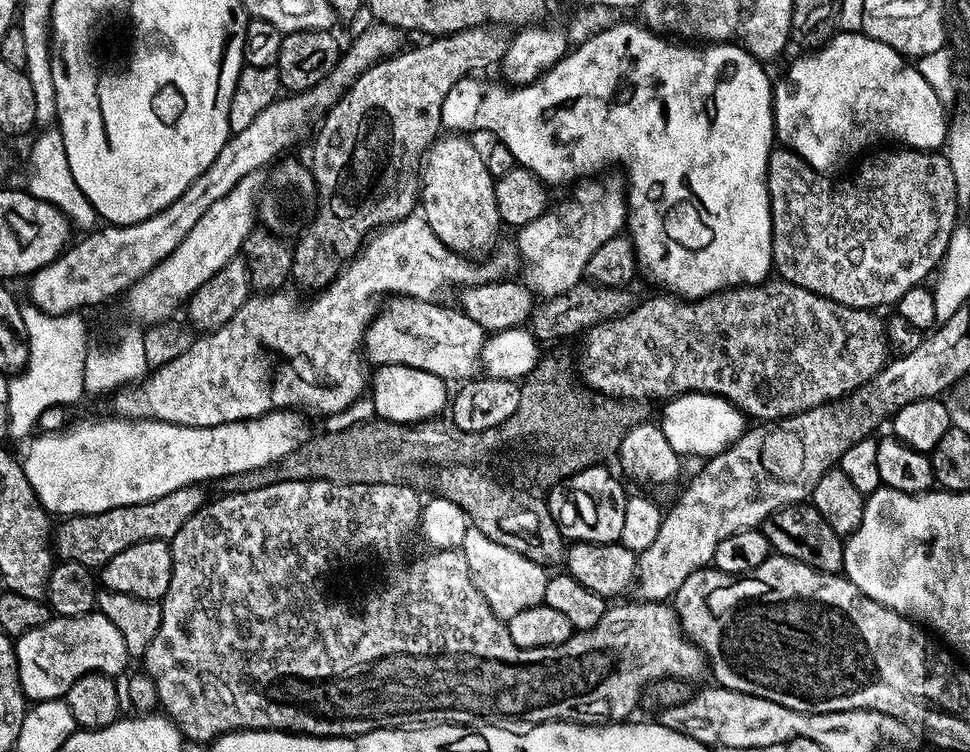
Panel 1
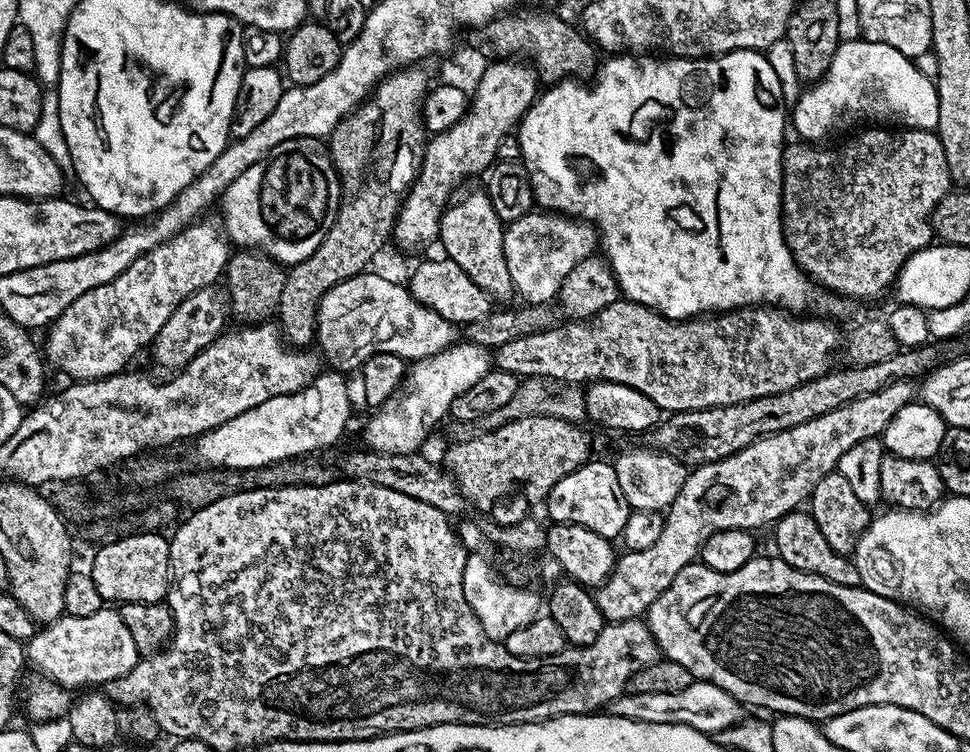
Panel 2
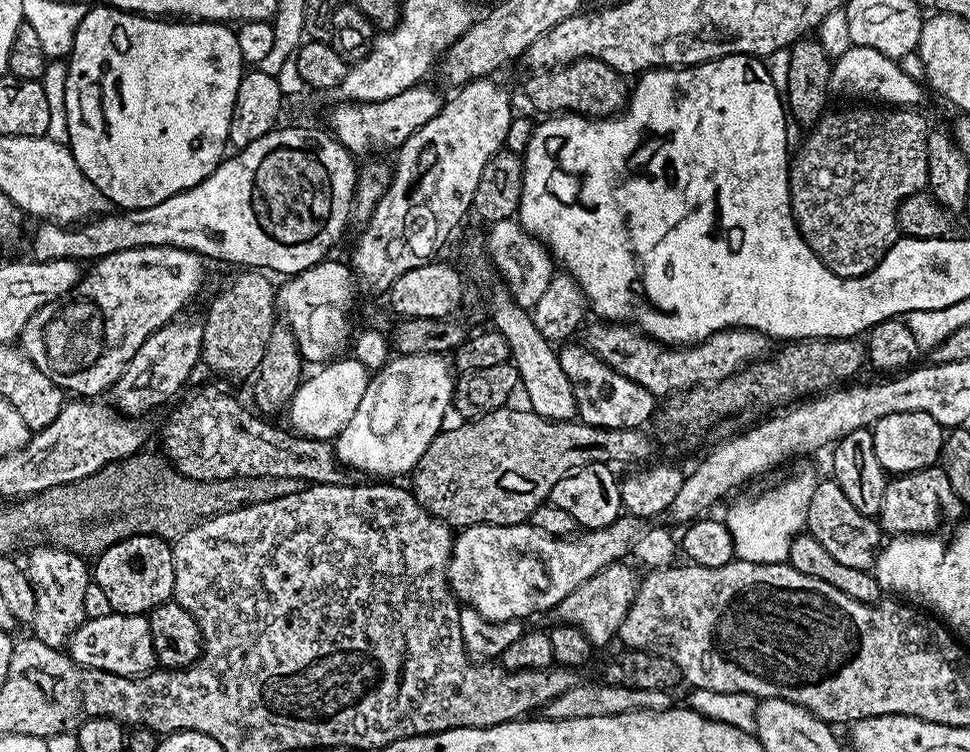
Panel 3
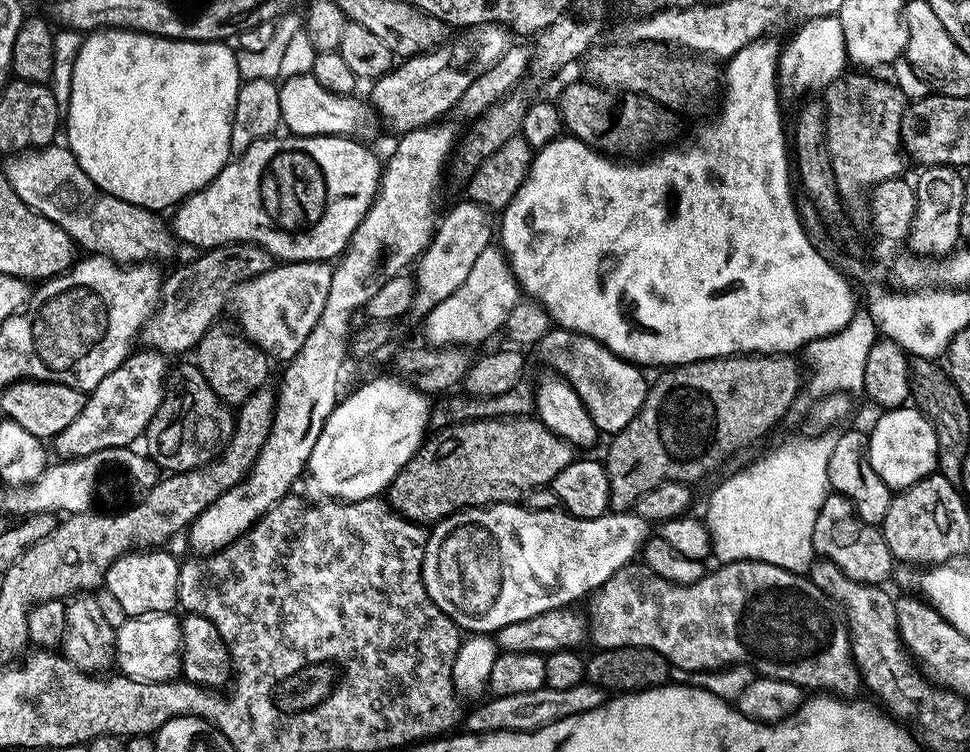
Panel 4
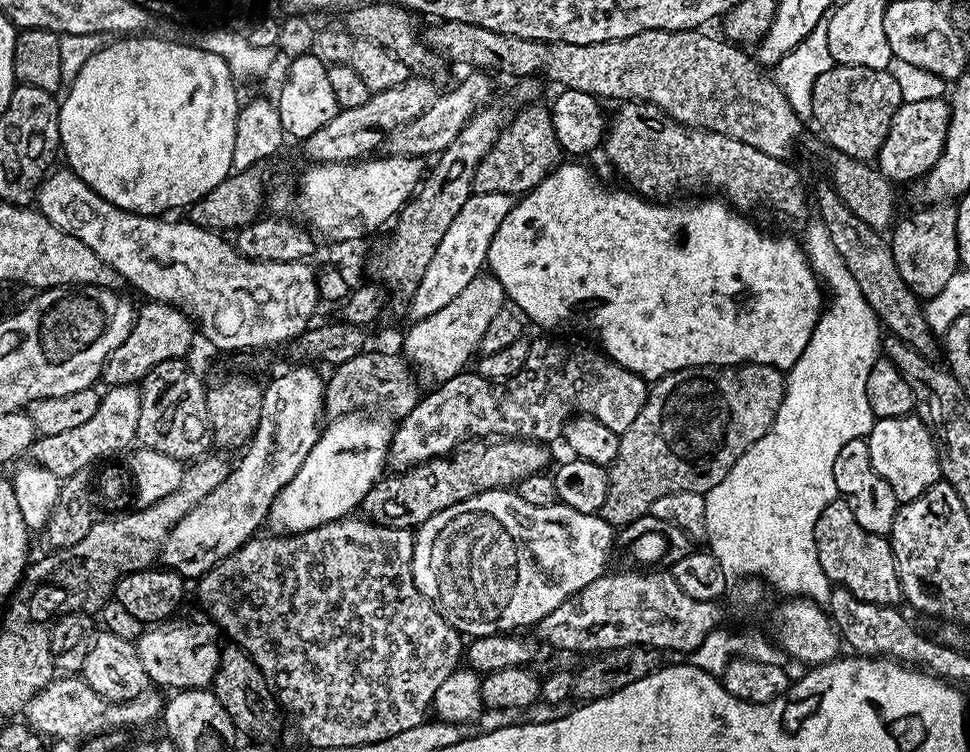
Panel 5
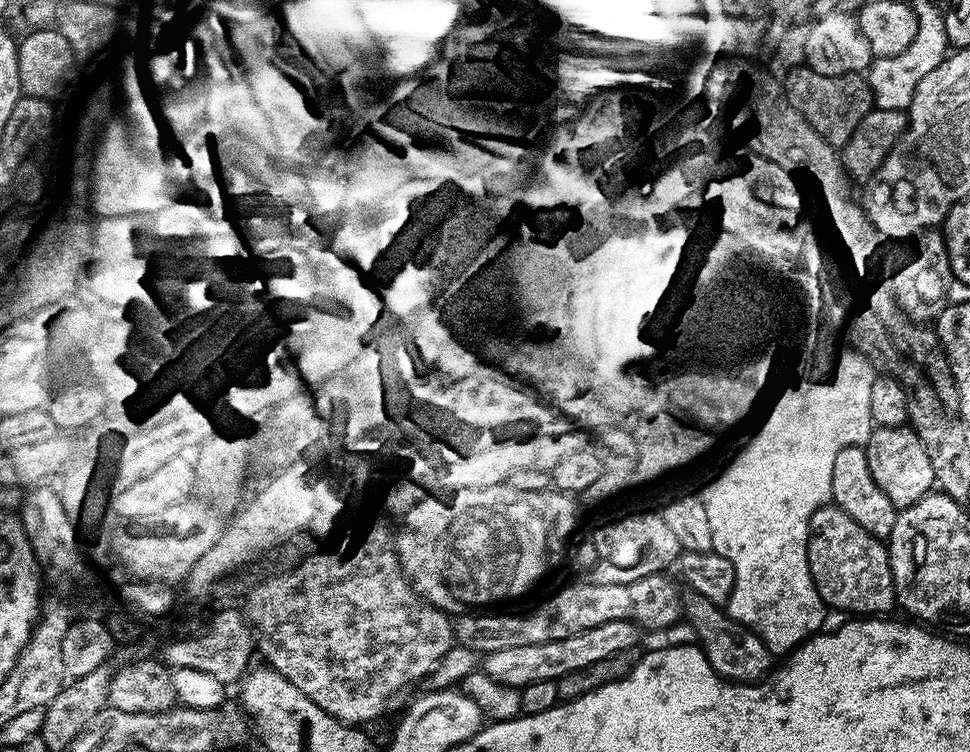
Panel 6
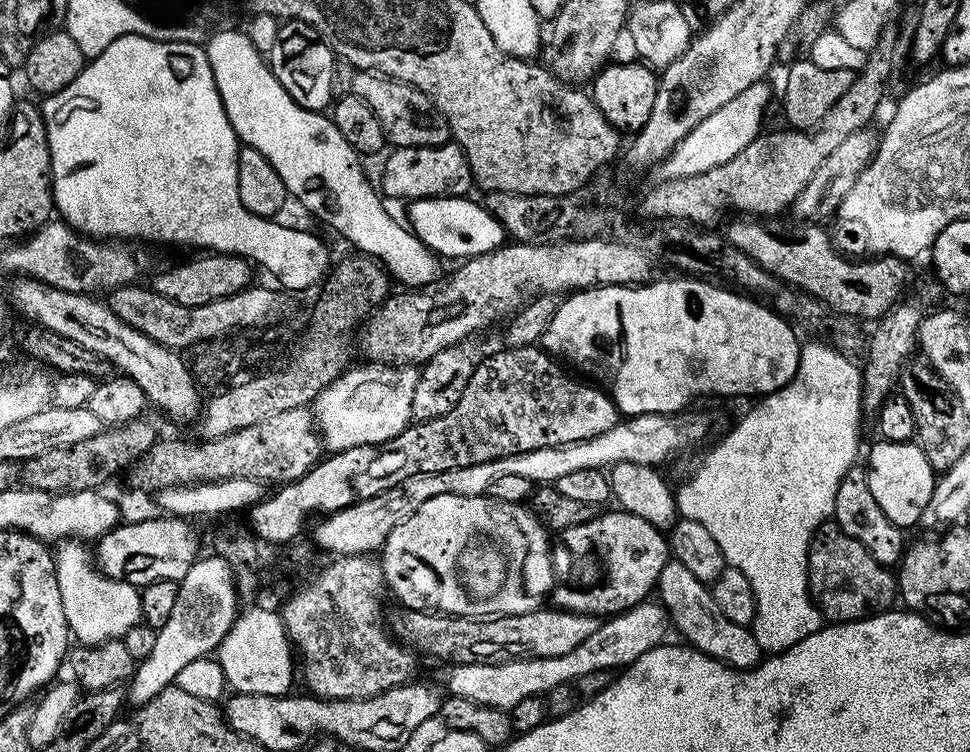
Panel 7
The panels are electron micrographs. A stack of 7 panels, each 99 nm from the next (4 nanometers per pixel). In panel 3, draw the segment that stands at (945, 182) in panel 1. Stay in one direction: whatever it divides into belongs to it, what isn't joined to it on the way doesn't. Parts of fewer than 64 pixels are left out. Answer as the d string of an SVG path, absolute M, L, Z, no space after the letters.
M864 106L868 108L848 108L845 112L832 112L820 117L820 121L814 125L814 127L807 133L808 141L804 144L804 153L800 156L800 172L796 169L796 166L789 167L788 170L788 189L790 190L790 202L792 203L792 215L796 217L796 225L798 230L802 234L802 238L806 242L806 246L810 246L810 250L814 250L814 254L820 259L821 262L831 272L838 274L839 276L865 276L870 270L874 270L880 265L880 259L888 253L890 246L898 239L898 213L900 210L900 203L906 198L910 198L916 192L922 192L927 189L928 186L928 134L930 131L930 125L923 120L922 117L916 113L916 110L909 110L904 106Z

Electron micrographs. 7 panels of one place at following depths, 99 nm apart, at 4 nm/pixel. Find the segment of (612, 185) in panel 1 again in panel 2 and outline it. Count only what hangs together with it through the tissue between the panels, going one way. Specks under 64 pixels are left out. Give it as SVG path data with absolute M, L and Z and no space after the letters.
M533 210L511 221L504 229L504 253L515 295L521 296L524 304L555 301L562 282L566 282L566 274L570 274L578 262L593 255L597 244L597 229L579 218Z

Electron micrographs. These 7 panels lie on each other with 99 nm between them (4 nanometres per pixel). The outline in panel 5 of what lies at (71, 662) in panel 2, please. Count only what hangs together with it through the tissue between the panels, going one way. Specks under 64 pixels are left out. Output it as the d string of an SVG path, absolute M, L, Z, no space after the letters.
M180 624L177 628L164 628L168 626L152 626L141 631L140 639L135 641L136 653L146 670L149 681L153 685L165 684L168 690L187 690L190 688L207 689L216 676L220 665L221 645L216 645L217 629L208 624Z

